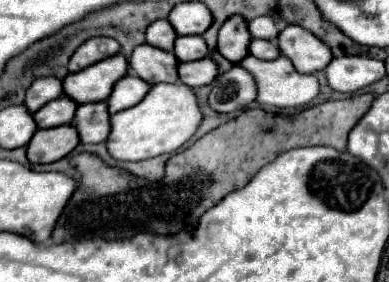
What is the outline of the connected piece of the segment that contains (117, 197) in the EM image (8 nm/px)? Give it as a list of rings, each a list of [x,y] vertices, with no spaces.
[[[359,94],[347,100],[329,100],[305,108],[295,118],[271,114],[261,108],[241,112],[237,118],[207,132],[187,150],[171,156],[161,182],[147,182],[125,170],[109,168],[95,154],[75,154],[69,164],[81,174],[81,182],[61,212],[51,238],[59,244],[67,236],[123,240],[137,232],[177,234],[193,232],[199,218],[227,194],[243,188],[265,164],[281,152],[297,146],[331,146],[345,150],[347,134],[371,108],[373,94]]]

